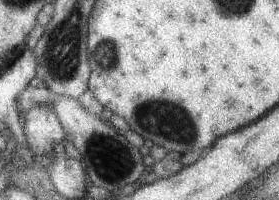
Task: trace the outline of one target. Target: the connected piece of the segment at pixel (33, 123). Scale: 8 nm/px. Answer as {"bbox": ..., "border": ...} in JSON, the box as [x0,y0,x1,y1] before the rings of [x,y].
{"bbox":[22,105,65,155],"border":[[[35,105],[22,116],[25,141],[34,155],[52,152],[54,143],[65,139],[62,125],[46,105]]]}

